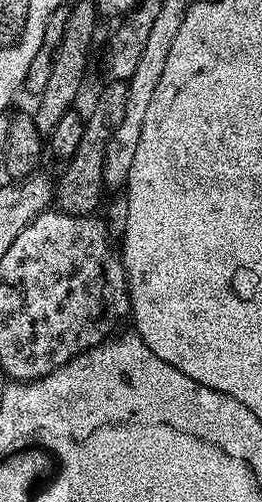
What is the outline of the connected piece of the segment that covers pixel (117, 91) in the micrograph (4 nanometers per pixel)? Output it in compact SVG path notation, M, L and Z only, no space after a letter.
M109 82L106 85L97 100L97 105L90 110L89 116L87 112L84 117L85 133L75 149L75 154L70 160L64 161L62 168L65 169L62 170L61 177L55 180L56 207L72 216L94 215L102 207L107 196L103 178L103 154L107 150L107 142L111 134L119 126L119 122L123 122L123 110L127 110L129 86L125 82Z

